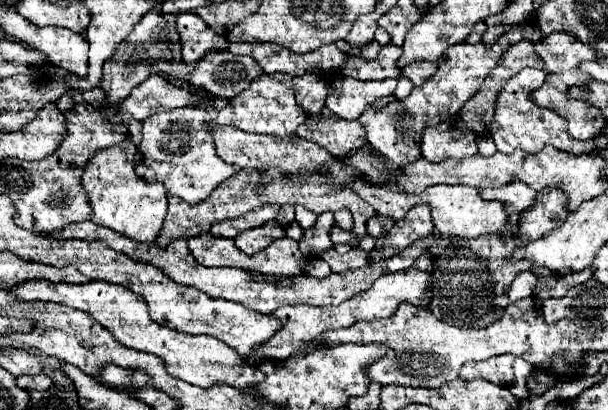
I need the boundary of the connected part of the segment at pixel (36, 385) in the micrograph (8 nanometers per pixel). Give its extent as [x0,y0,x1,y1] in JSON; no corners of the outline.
[17,373,53,391]

